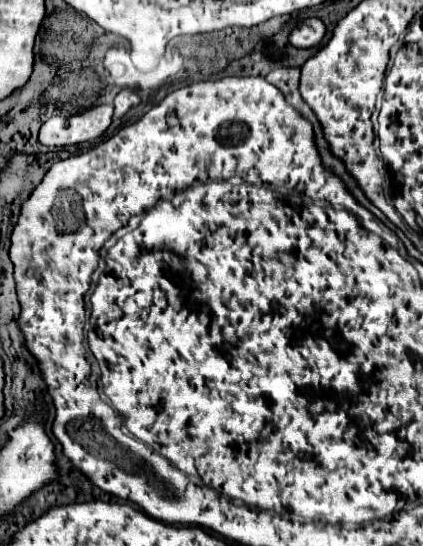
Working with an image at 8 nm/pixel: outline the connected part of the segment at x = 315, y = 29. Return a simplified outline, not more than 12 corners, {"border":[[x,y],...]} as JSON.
{"border":[[307,18],[291,32],[297,48],[315,48],[327,28],[319,18]]}

